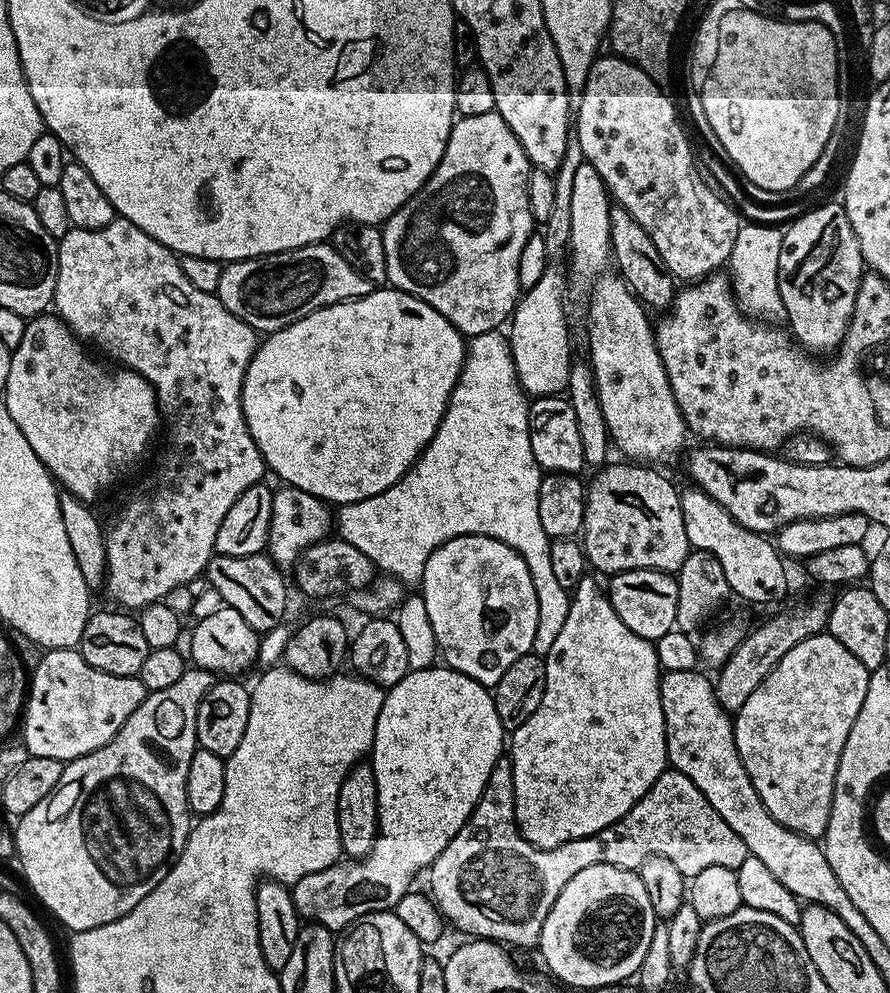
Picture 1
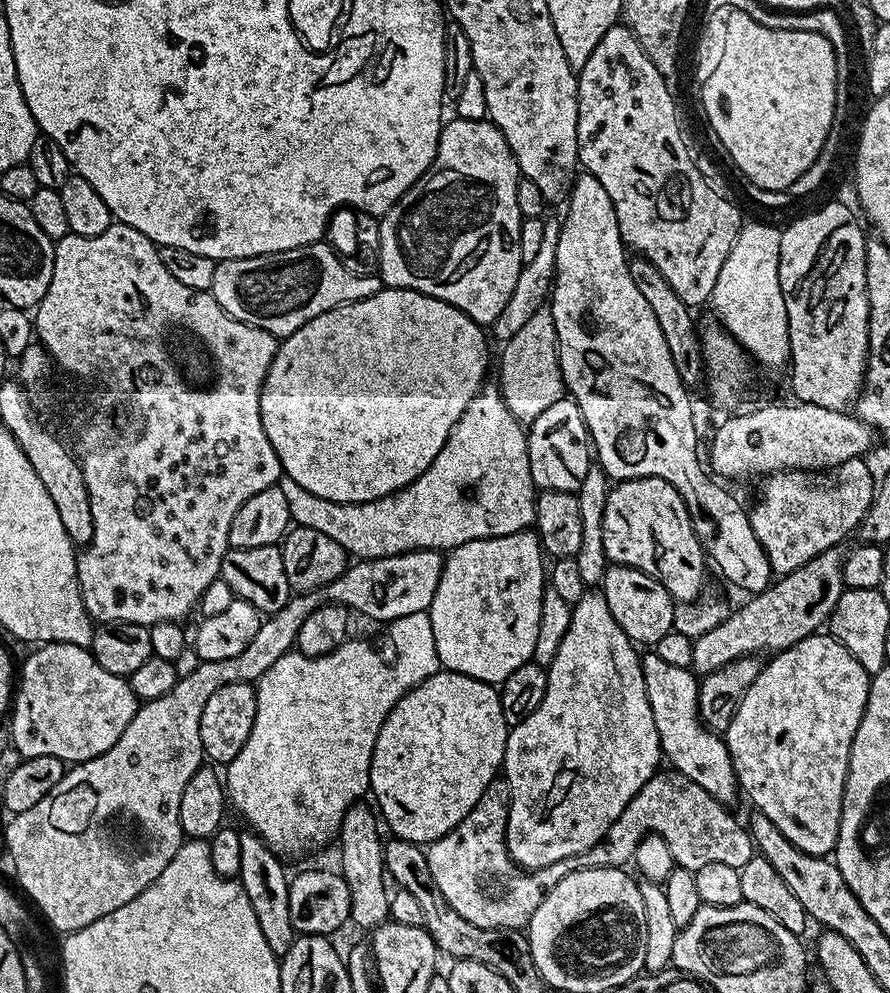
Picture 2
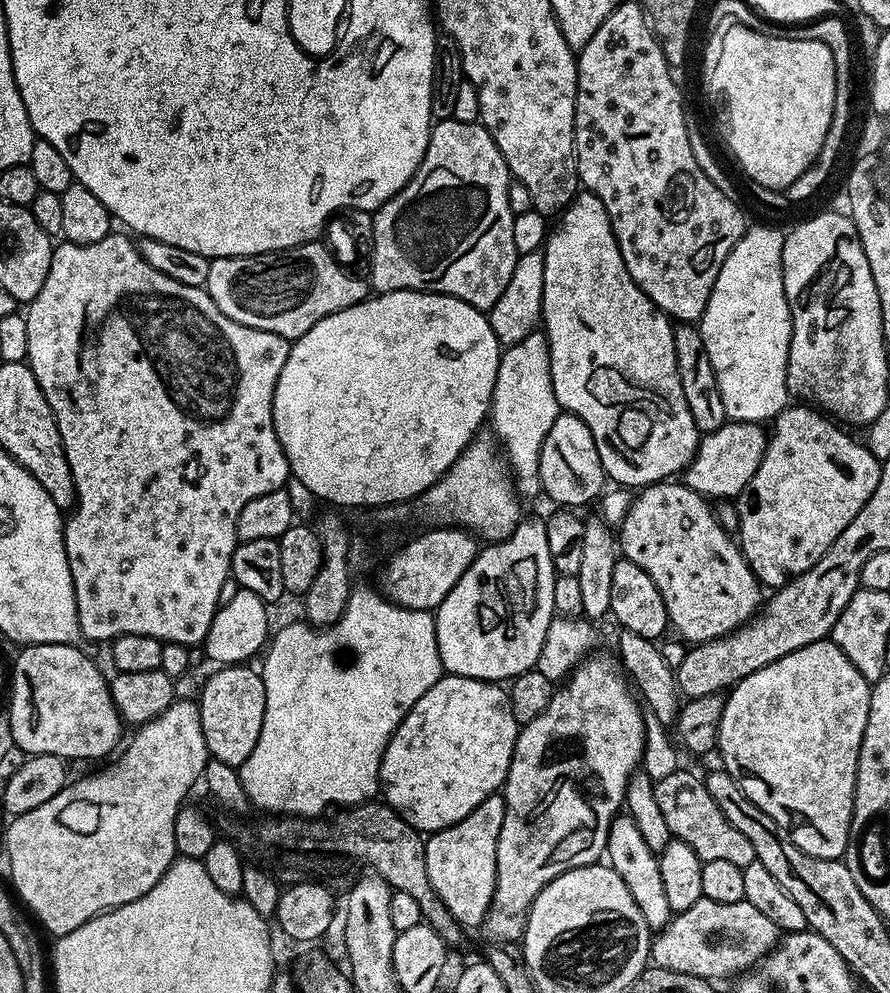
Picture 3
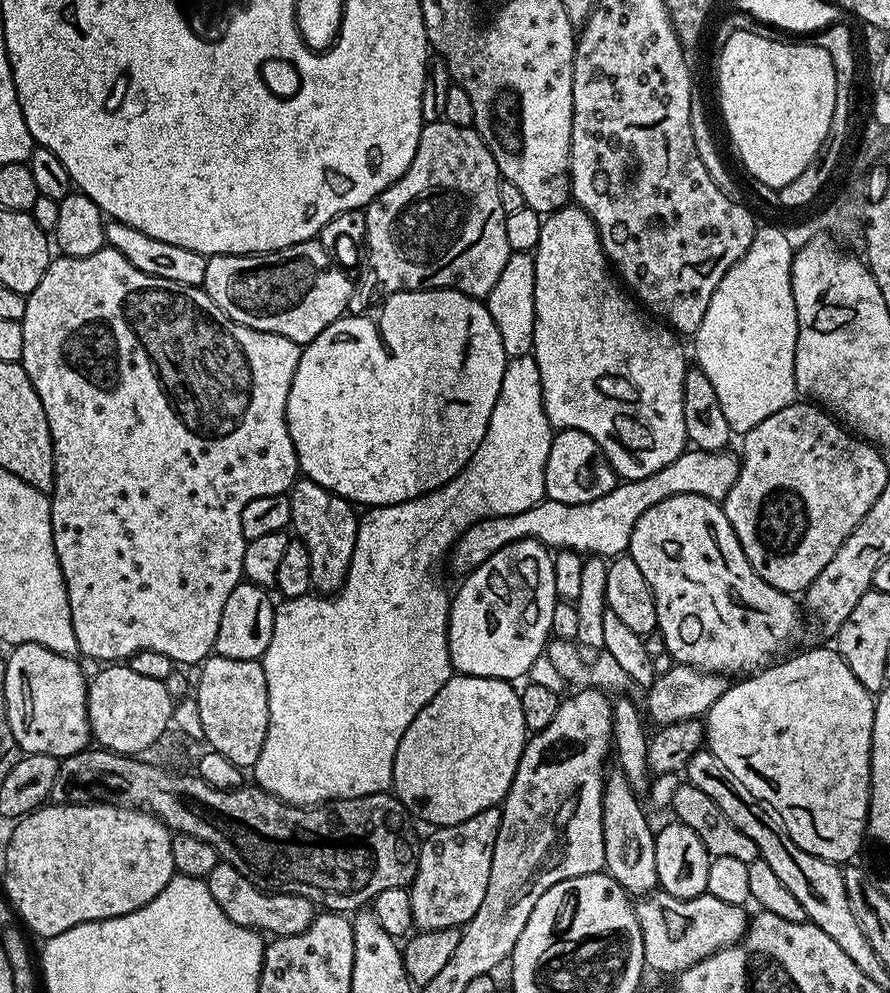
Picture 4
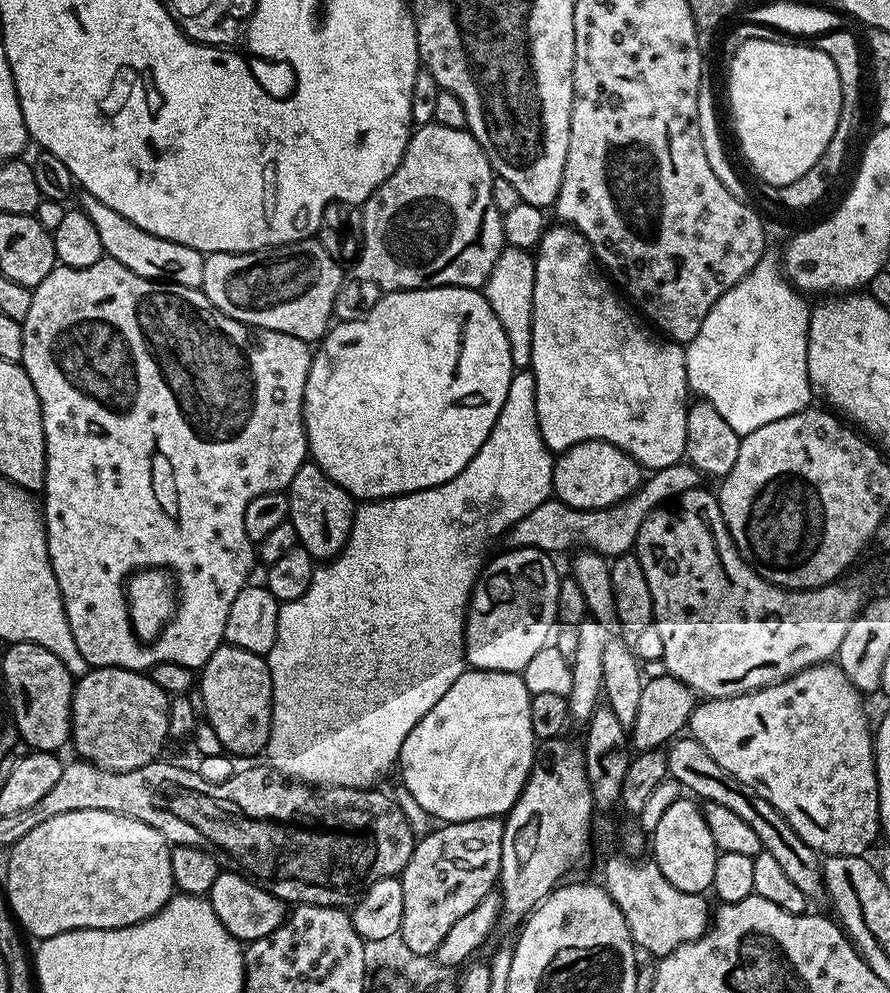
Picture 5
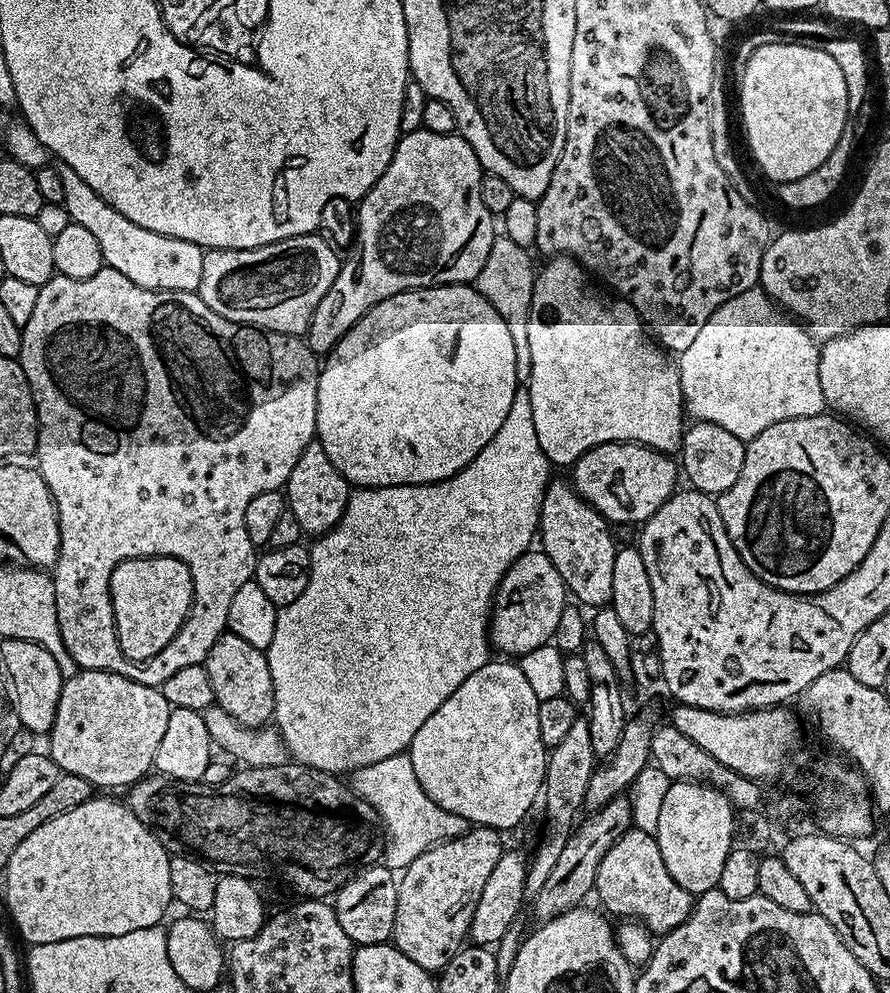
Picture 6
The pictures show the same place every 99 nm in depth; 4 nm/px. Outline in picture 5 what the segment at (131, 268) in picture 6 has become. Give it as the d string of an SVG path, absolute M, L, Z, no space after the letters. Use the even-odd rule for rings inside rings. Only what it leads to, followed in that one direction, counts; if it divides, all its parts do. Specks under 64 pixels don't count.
M81 195L79 207L88 215L90 222L98 229L102 237L102 246L107 255L113 256L122 266L134 270L134 274L145 276L151 280L163 280L165 284L177 284L187 288L204 287L204 257L205 253L194 250L190 246L182 246L178 242L170 242L166 238L158 238L122 218L110 206L98 202L98 198Z

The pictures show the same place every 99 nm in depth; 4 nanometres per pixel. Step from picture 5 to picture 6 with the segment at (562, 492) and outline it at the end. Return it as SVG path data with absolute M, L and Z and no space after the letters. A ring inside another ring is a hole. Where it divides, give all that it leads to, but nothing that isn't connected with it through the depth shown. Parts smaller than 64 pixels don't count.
M631 442L600 444L596 448L591 448L586 454L579 456L576 463L571 465L570 472L572 472L570 483L576 489L576 493L591 508L601 512L605 520L612 526L617 526L616 524L644 525L673 496L678 488L676 485L677 461L669 453L648 448L645 444Z

